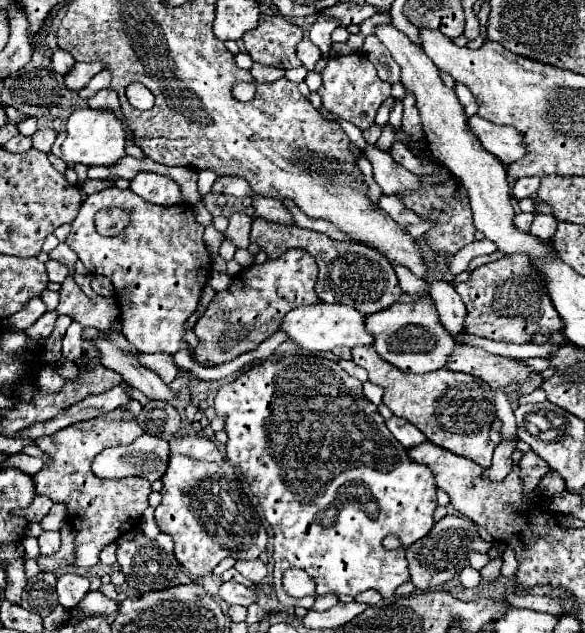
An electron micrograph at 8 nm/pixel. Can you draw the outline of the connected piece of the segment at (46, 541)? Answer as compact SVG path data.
M44 531L38 537L38 545L40 545L40 555L54 555L60 549L60 533L54 531Z

